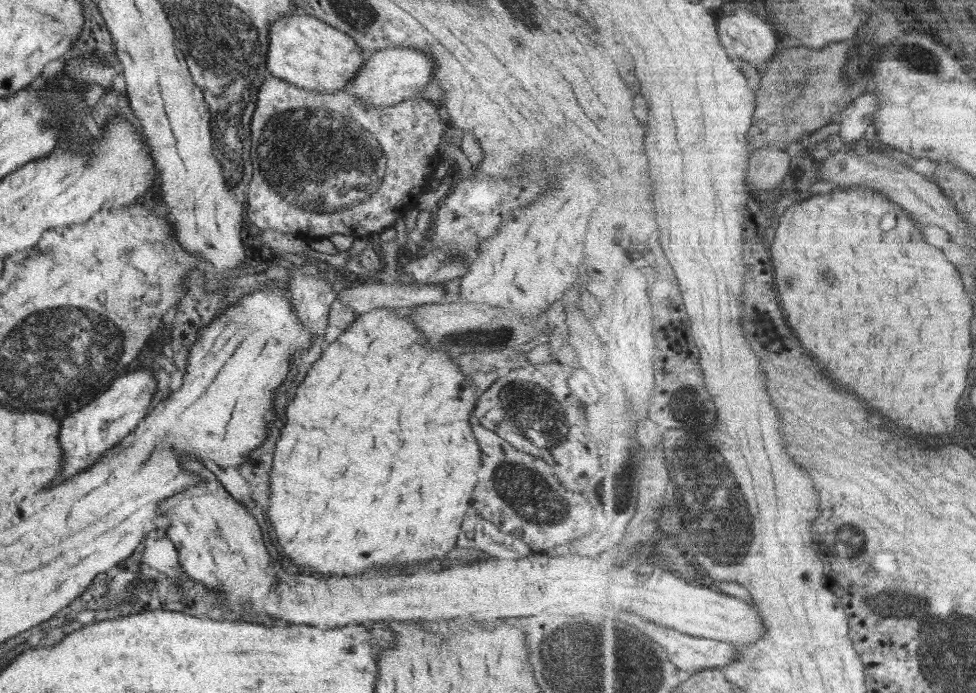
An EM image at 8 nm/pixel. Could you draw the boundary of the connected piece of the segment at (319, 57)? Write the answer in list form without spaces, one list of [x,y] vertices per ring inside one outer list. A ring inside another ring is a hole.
[[[292,14],[270,24],[266,67],[274,77],[320,94],[345,91],[365,65],[358,43],[347,34],[310,15]]]

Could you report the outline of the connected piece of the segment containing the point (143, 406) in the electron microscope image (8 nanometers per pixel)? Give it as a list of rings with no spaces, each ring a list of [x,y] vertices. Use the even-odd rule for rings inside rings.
[[[140,367],[134,372],[126,372],[111,381],[110,387],[90,403],[60,418],[58,441],[64,451],[64,468],[60,476],[52,482],[52,486],[60,484],[62,480],[68,480],[84,468],[90,467],[92,463],[96,463],[104,451],[114,448],[122,437],[134,431],[150,410],[156,383],[156,376],[148,368]]]

